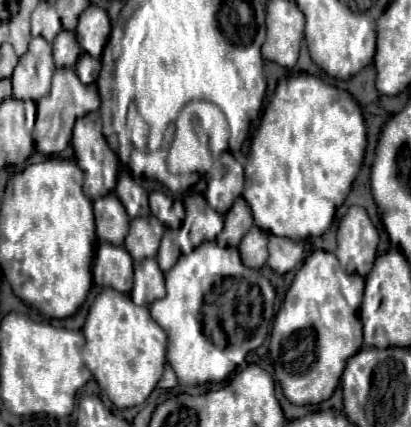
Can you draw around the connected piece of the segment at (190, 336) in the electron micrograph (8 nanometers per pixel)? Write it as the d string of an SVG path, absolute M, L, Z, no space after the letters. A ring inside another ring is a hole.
M204 242L192 254L180 256L172 270L166 272L166 296L150 304L152 318L168 336L168 364L174 368L178 382L186 386L226 381L238 368L228 360L227 346L218 348L210 342L202 332L202 322L198 322L204 294L212 288L216 276L232 276L232 248L224 250L216 242Z

